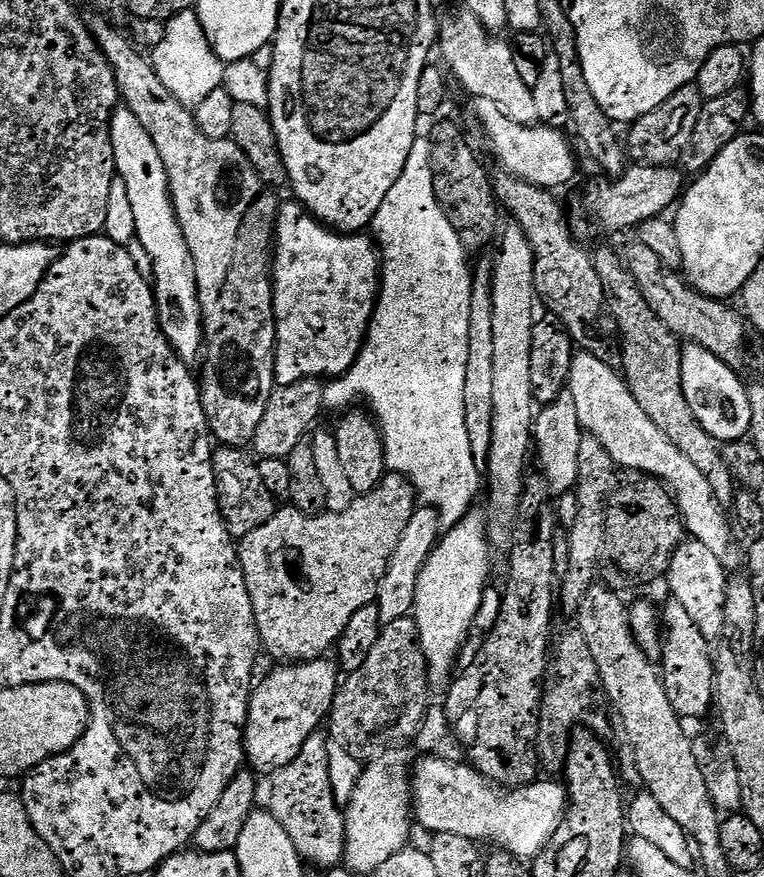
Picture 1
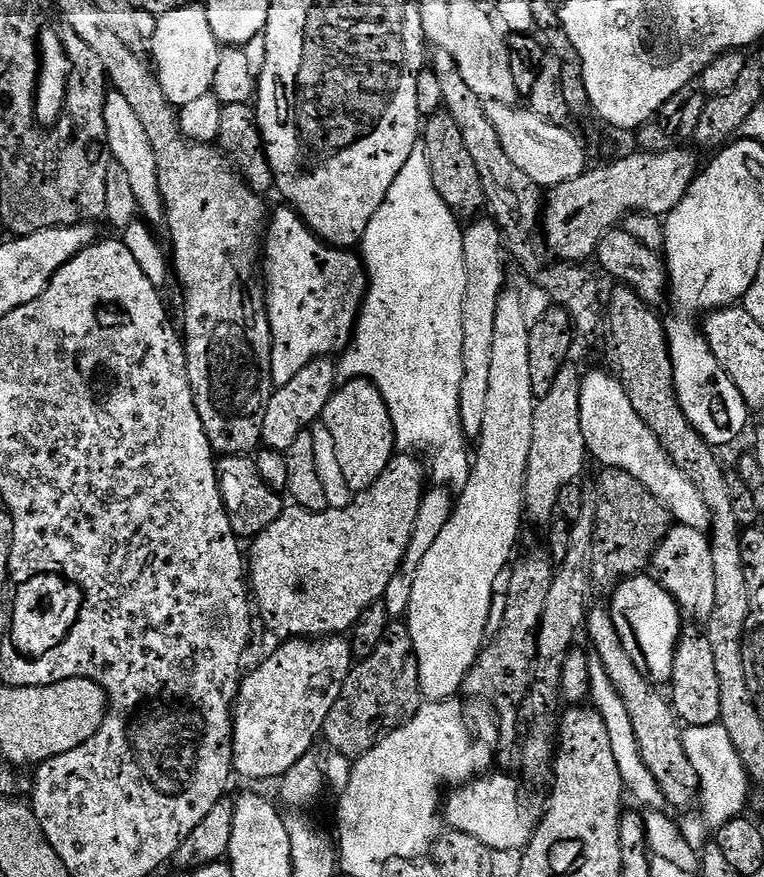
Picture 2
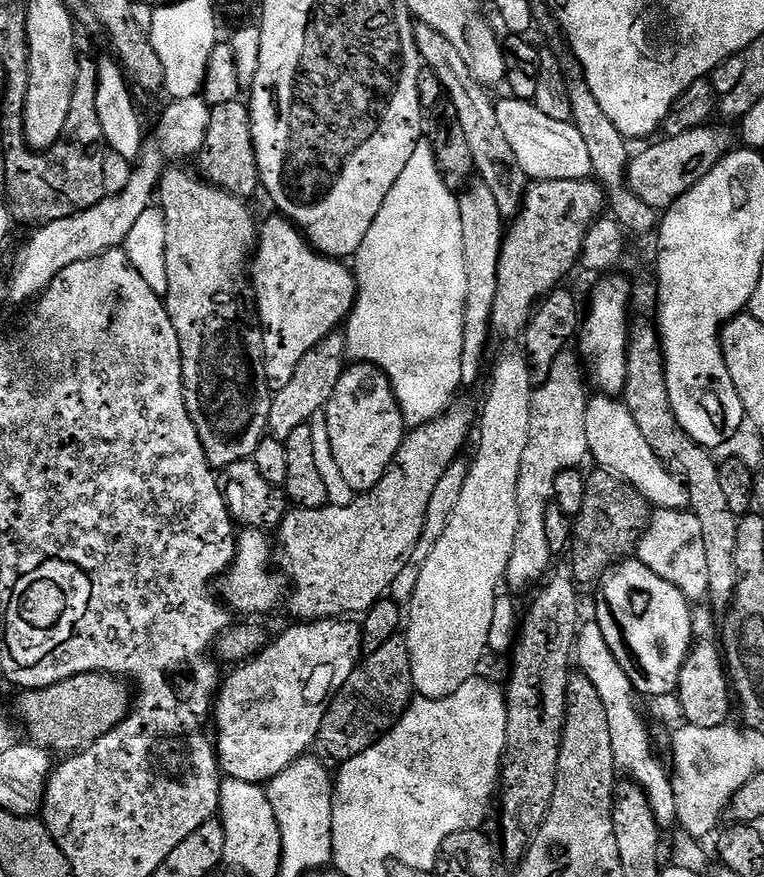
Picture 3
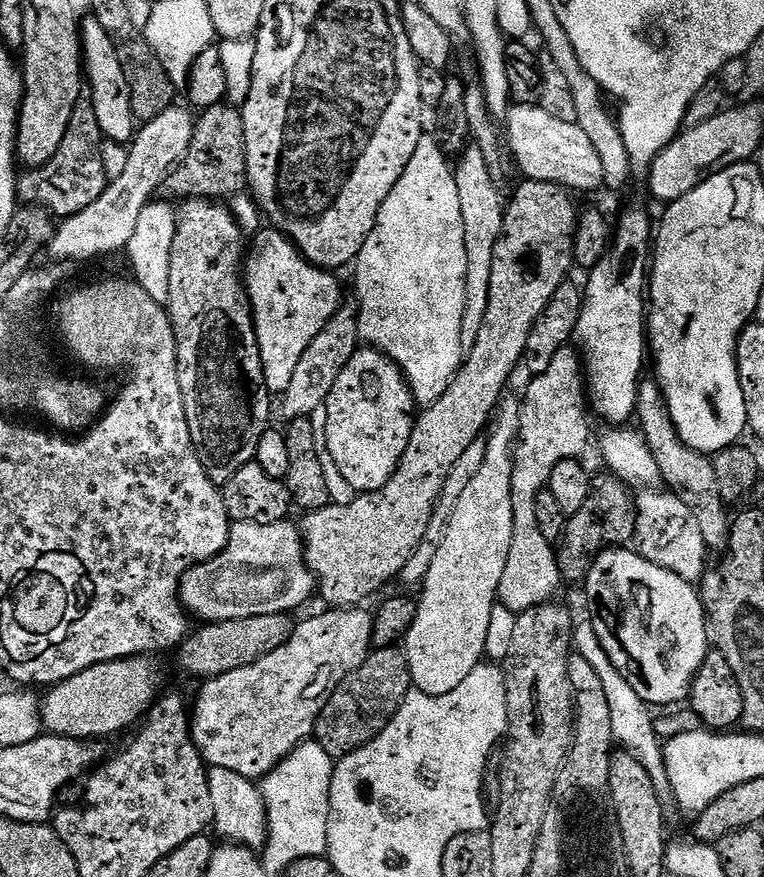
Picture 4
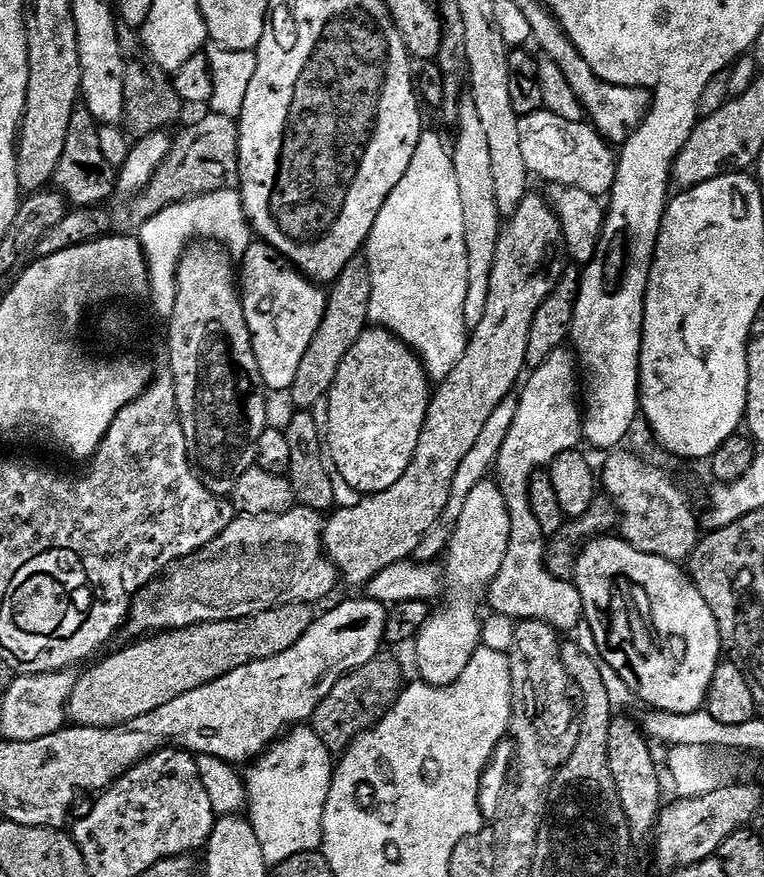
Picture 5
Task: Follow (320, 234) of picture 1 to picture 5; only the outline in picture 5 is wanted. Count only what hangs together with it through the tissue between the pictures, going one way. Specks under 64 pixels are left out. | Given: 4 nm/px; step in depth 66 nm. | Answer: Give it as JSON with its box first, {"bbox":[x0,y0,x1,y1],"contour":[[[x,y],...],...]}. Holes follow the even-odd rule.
{"bbox":[238,242,328,394],"contour":[[[253,242],[246,254],[239,257],[238,287],[265,389],[272,394],[287,393],[314,334],[318,334],[318,326],[322,326],[328,292],[263,242]]]}

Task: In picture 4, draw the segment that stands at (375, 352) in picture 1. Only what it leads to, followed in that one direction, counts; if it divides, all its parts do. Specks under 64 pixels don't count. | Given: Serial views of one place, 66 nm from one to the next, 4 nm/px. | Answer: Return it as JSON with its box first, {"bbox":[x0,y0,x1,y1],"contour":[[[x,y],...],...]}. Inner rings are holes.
{"bbox":[354,134,466,406],"contour":[[[425,134],[420,137],[418,150],[414,150],[414,158],[410,158],[410,166],[398,178],[398,186],[390,190],[390,198],[382,202],[382,210],[378,210],[378,222],[374,222],[374,230],[370,230],[370,238],[362,246],[354,261],[356,268],[356,297],[358,305],[356,317],[358,318],[358,334],[365,345],[378,348],[386,353],[398,367],[404,371],[408,380],[410,390],[414,394],[417,405],[427,406],[438,402],[442,394],[450,386],[450,382],[459,372],[461,364],[464,363],[466,349],[462,346],[462,314],[466,306],[466,242],[462,234],[462,206],[458,206],[458,186],[456,185],[456,174],[449,157],[436,145],[436,137],[432,134]]]}

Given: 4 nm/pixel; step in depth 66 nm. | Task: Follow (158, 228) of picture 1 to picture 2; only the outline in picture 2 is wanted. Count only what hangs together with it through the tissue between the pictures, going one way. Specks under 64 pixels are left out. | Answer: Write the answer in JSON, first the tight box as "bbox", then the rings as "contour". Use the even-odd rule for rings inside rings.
{"bbox":[106,90,166,226],"contour":[[[115,90],[109,91],[106,98],[106,138],[111,159],[127,171],[131,189],[134,190],[134,198],[137,199],[139,215],[149,225],[156,226],[159,220],[161,223],[166,216],[164,199],[158,188],[156,159],[154,150],[150,150],[150,138],[146,138],[146,130],[140,119],[134,115],[134,109],[131,108],[130,102],[126,102],[126,98],[122,98],[122,94],[118,94]]]}

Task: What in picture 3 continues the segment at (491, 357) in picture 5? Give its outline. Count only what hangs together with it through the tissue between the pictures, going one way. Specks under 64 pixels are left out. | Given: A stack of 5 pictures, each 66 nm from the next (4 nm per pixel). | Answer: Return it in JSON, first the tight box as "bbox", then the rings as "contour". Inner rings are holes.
{"bbox":[278,179,606,622],"contour":[[[595,179],[538,180],[529,183],[520,212],[507,225],[502,254],[498,258],[498,294],[494,298],[492,330],[498,337],[519,337],[528,327],[534,309],[540,301],[561,283],[560,280],[572,267],[580,264],[584,239],[590,229],[601,219],[606,208],[606,193]],[[457,403],[448,409],[443,416],[439,416],[437,420],[431,420],[425,424],[413,427],[411,431],[405,435],[404,445],[398,450],[398,454],[392,459],[392,464],[388,467],[388,473],[382,478],[382,482],[378,482],[376,488],[371,488],[368,492],[362,492],[357,495],[354,502],[350,502],[350,506],[338,506],[315,508],[314,510],[306,510],[305,508],[293,507],[285,516],[279,526],[278,535],[280,535],[280,544],[278,540],[278,560],[284,563],[284,572],[288,576],[292,576],[292,588],[290,584],[290,600],[292,596],[292,612],[296,615],[295,619],[300,622],[311,622],[313,620],[334,620],[337,618],[355,617],[355,612],[364,614],[368,609],[372,608],[378,601],[385,599],[389,595],[394,578],[398,578],[398,574],[402,574],[402,570],[406,570],[406,566],[412,561],[412,555],[416,553],[418,542],[424,533],[424,523],[426,522],[426,514],[430,510],[430,497],[434,494],[434,489],[438,486],[438,481],[442,478],[442,474],[446,474],[446,470],[458,459],[460,452],[464,448],[464,443],[468,440],[468,435],[473,435],[474,425],[477,423],[478,416],[475,411],[471,412],[466,405]]]}

